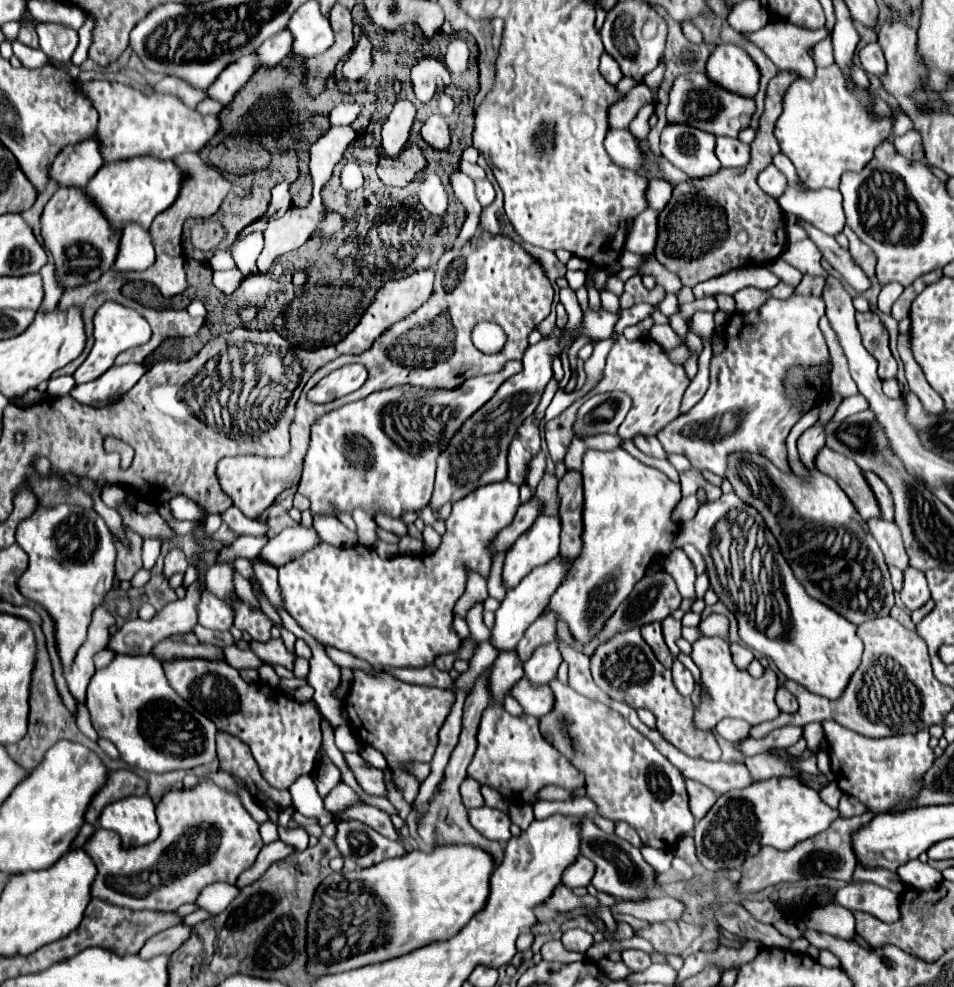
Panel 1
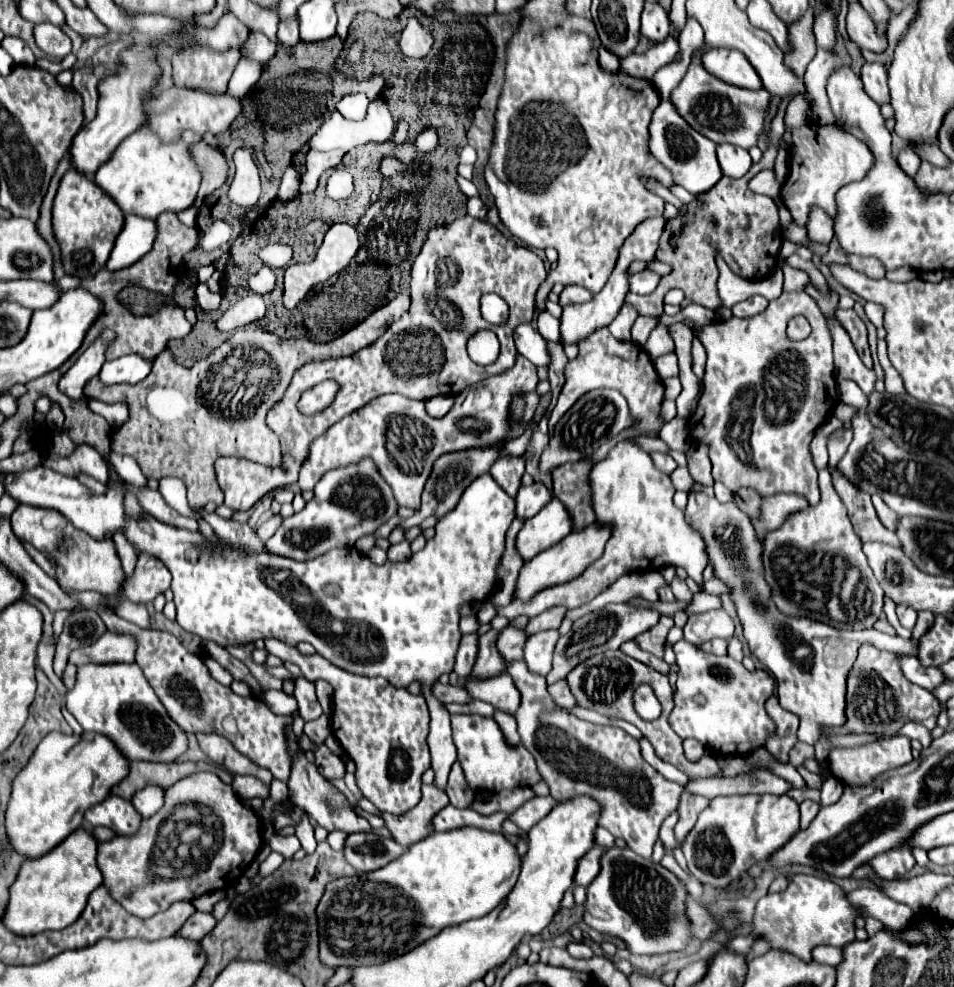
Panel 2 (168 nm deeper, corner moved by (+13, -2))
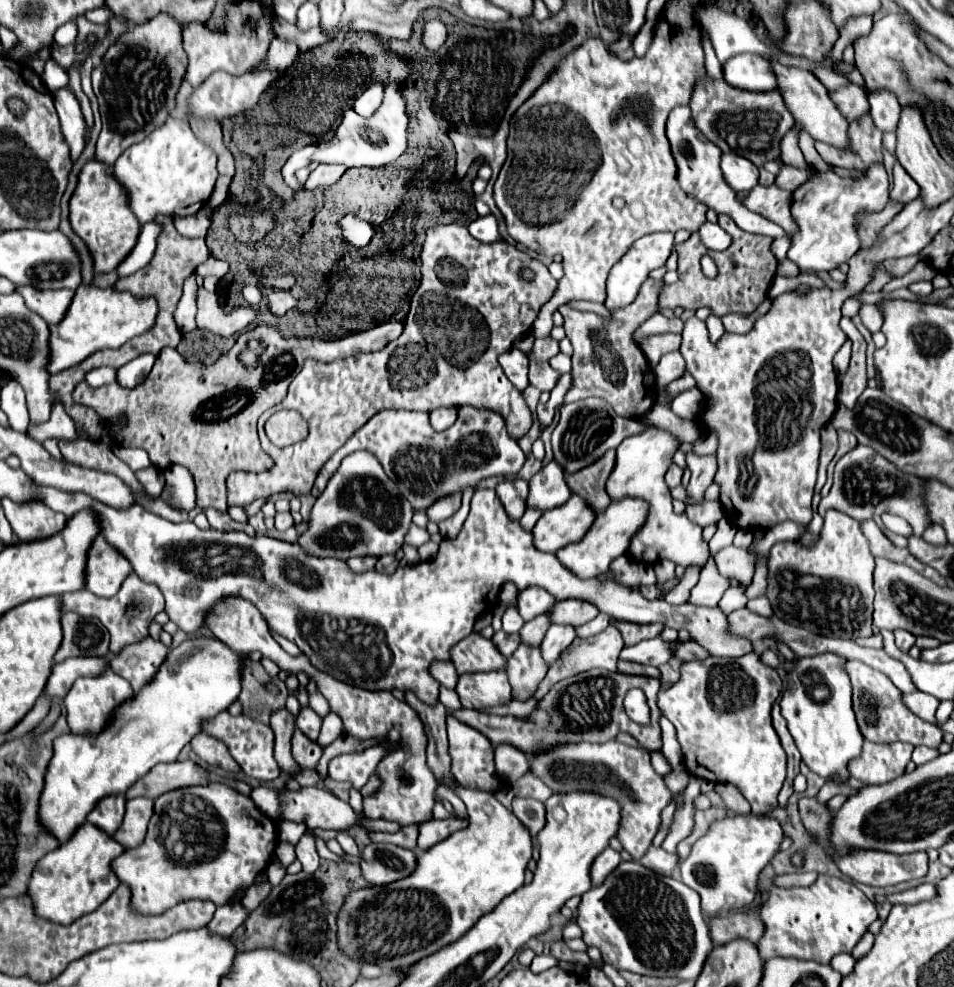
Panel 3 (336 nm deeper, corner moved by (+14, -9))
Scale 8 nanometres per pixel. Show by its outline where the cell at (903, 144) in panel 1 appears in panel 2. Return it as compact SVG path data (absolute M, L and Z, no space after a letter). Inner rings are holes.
M905 148L905 150L901 150L899 156L897 156L897 164L899 164L899 168L901 168L907 176L913 178L913 176L917 174L917 170L919 170L921 158L919 158L911 148Z

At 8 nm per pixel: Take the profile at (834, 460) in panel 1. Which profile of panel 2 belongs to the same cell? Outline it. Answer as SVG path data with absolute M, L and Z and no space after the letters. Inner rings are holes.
M835 468L831 470L831 476L833 476L833 486L835 486L837 494L841 496L843 504L847 506L849 518L851 518L853 528L859 534L859 538L863 542L867 542L867 540L871 540L871 542L885 542L885 544L891 544L891 546L901 548L897 534L891 532L891 530L887 530L879 522L879 518L875 514L875 508L871 504L871 496L867 492L861 492L859 488L855 488Z

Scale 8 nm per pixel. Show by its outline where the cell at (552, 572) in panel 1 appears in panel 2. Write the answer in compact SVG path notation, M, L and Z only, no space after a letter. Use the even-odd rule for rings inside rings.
M595 522L591 524L591 528L583 528L583 532L571 532L555 546L543 550L539 556L525 562L525 566L521 568L521 574L517 580L517 598L529 600L533 594L537 594L547 586L571 582L579 578L587 570L587 566L591 566L591 562L595 562L603 554L609 538L611 538L611 526L601 526L599 522Z

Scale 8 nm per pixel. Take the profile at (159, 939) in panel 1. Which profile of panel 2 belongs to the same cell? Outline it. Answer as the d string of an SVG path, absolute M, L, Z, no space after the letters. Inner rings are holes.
M195 912L185 926L179 930L177 936L181 938L189 938L189 940L201 940L203 936L207 936L217 924L217 918L213 914L205 914L205 912Z

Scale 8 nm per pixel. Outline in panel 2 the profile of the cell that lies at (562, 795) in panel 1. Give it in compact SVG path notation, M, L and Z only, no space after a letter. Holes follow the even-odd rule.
M517 788L517 790L503 790L503 792L497 792L489 802L471 802L471 810L479 812L479 814L493 814L493 812L507 812L511 814L513 810L517 810L523 802L527 802L531 796L535 796L531 792L531 788Z

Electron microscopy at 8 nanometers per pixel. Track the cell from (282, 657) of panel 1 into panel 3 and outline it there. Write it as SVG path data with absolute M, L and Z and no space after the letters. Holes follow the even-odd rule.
M296 727L294 735L292 735L292 755L300 767L316 769L316 765L322 757L322 747L318 747L318 743L314 743L306 735L302 735L302 731Z

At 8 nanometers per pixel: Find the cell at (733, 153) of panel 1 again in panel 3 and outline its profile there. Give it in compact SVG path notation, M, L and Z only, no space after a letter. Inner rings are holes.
M724 153L722 155L722 173L726 183L734 191L750 191L758 185L758 167L744 159L742 155Z

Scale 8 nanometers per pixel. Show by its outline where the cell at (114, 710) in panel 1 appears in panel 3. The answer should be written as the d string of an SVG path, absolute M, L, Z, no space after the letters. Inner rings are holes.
M106 669L104 673L100 673L98 677L80 677L74 681L72 689L68 691L66 699L64 699L64 707L66 707L66 717L68 717L68 725L70 731L76 735L98 735L100 731L106 729L106 725L112 721L114 711L130 701L134 697L134 691L130 687L130 683L126 679L122 679L120 675L116 675L112 669Z

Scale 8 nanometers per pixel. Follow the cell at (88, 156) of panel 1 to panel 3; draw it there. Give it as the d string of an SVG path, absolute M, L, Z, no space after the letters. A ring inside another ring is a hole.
M156 15L124 33L108 49L100 67L92 71L92 87L102 115L102 131L94 157L102 163L112 167L124 149L140 143L150 131L162 127L174 109L174 97L186 69L186 53L182 51L180 39L180 23L170 15Z

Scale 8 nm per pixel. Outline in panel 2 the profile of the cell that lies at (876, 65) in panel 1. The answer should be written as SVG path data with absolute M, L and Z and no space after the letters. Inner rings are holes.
M863 64L861 80L865 84L865 92L879 104L889 102L889 88L887 88L887 72L883 64Z

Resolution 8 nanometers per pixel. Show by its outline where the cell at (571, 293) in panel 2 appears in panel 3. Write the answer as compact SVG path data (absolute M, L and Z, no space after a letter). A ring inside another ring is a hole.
M646 279L646 283L640 287L638 297L634 303L630 303L624 309L612 311L614 321L604 321L600 315L590 311L576 311L568 305L560 307L560 313L564 317L564 329L566 337L572 341L574 355L572 355L572 387L568 389L564 403L574 403L586 397L602 397L606 399L614 411L620 417L632 417L640 419L644 417L656 401L656 381L652 375L652 369L636 345L632 333L636 327L652 317L658 307L658 291L662 287L662 281Z

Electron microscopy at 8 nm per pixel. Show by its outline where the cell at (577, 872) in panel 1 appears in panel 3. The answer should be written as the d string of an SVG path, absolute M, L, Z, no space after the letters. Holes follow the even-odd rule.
M606 847L606 849L594 859L594 863L592 863L592 869L590 869L592 885L594 885L594 887L600 885L600 883L606 879L606 875L608 875L610 871L614 871L614 867L618 867L618 863L620 863L620 853L614 851L614 849L610 849L610 847Z

